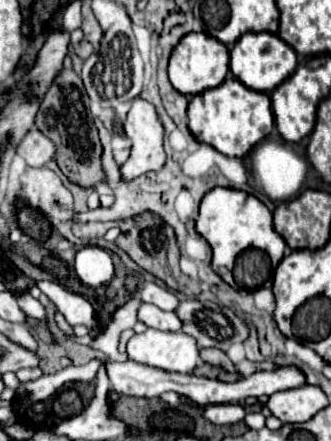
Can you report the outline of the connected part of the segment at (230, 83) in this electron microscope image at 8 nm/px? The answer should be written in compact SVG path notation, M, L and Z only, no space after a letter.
M227 78L221 86L193 96L187 114L193 136L231 158L247 156L249 150L261 142L275 126L271 98L263 92L255 92L243 86L235 78Z

